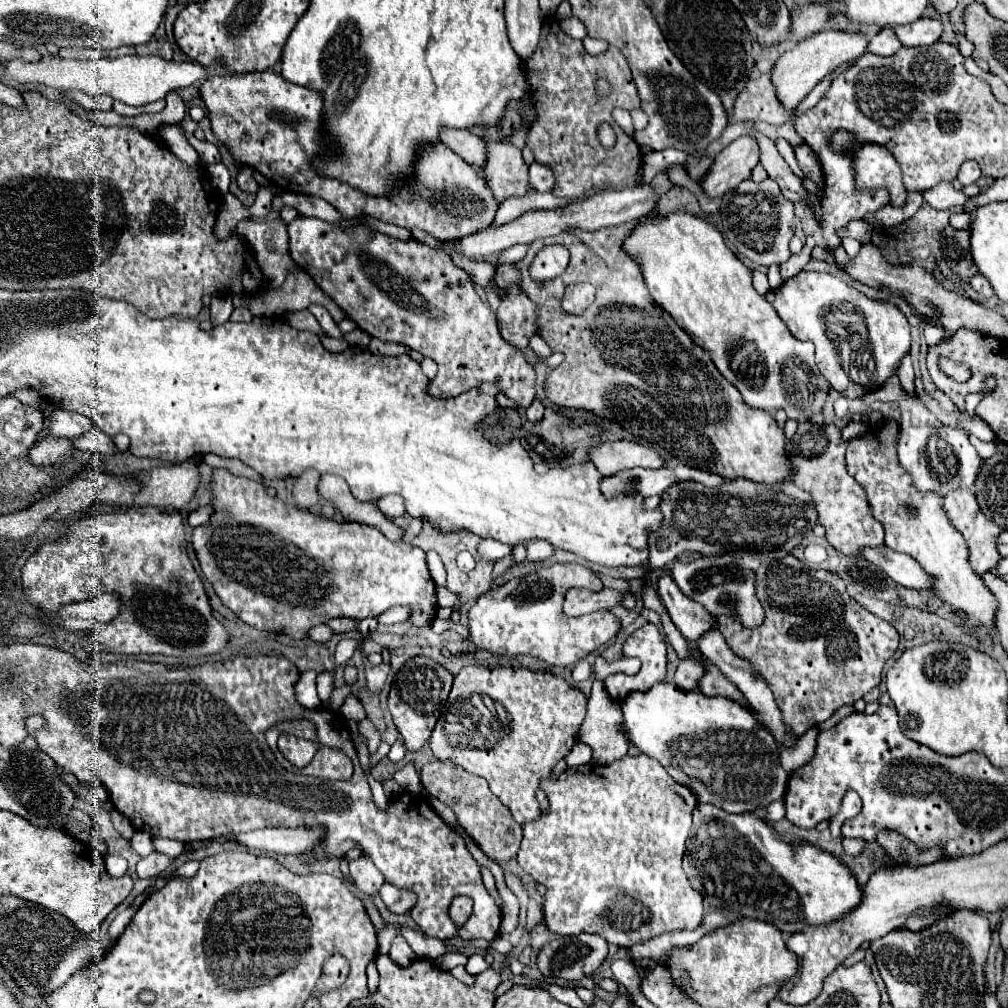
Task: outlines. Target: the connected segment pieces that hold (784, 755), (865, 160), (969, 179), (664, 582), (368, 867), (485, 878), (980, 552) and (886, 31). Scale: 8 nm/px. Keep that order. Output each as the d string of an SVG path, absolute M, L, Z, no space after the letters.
M813 726L797 740L797 744L793 748L783 748L781 746L781 764L787 772L793 772L793 770L805 766L813 758L815 744L817 744L817 734L819 734L819 728Z
M867 144L859 148L857 160L857 184L861 188L875 188L885 186L891 190L891 204L903 204L905 202L905 188L901 182L901 170L895 158L881 146Z
M965 162L965 164L959 168L957 180L959 180L963 186L969 186L969 184L977 182L979 178L981 178L981 168L977 168L977 164L973 164L973 162Z
M663 574L659 578L659 598L663 606L667 608L673 624L677 630L687 638L697 642L705 632L709 632L715 624L715 618L705 612L705 608L693 600L689 600L673 582L669 574Z
M359 856L357 860L349 862L349 872L355 880L355 888L363 894L363 896L375 896L379 892L379 888L385 884L383 874L375 868L373 860L369 860L369 856Z
M481 867L480 873L482 876L482 881L485 885L485 887L487 888L488 892L494 898L497 906L499 908L502 908L503 907L503 901L502 901L500 894L499 894L499 891L496 887L496 882L495 882L495 879L494 879L492 873L486 867Z
M953 488L953 492L949 492L945 496L945 510L949 520L955 524L955 528L965 536L967 546L969 546L969 554L971 554L971 566L977 574L985 574L997 568L1001 554L997 552L997 536L1003 532L1003 528L999 524L995 524L993 520L989 520L979 504L977 504L977 496L971 488Z
M883 28L871 42L869 42L869 52L873 52L873 54L877 54L877 56L891 56L891 54L895 54L899 48L903 48L901 46L901 42L897 40L897 36L895 36L895 32L891 30L891 28Z

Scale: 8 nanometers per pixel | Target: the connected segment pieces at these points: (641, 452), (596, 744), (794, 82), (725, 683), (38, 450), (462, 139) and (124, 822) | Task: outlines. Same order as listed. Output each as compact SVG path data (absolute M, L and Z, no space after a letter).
M617 440L617 442L603 442L597 448L589 450L591 462L597 466L597 470L603 476L613 476L619 470L627 468L661 468L665 464L663 456L649 446L629 442L629 440Z
M599 680L593 682L579 740L591 746L593 760L599 764L611 764L627 756L631 746L625 732L621 732L621 708L609 698L603 682Z
M823 30L813 34L813 38L799 42L797 46L789 48L773 68L773 84L777 86L777 96L785 108L793 108L801 102L825 76L833 74L839 66L851 64L865 54L867 40L857 32L845 30Z
M705 660L705 676L699 682L699 690L707 696L727 696L727 698L737 700L739 704L743 704L747 708L747 704L745 704L743 696L739 694L739 690L729 680L725 680L725 676L717 670L717 666L713 666L707 660Z
M43 438L33 446L33 450L29 450L29 460L37 466L51 466L57 464L63 456L69 456L71 448L73 448L71 440Z
M441 128L441 142L445 142L455 154L459 154L467 164L471 166L485 166L487 160L487 148L485 142L473 134L471 130L453 130L453 128Z
M111 812L111 820L113 820L113 824L115 824L115 830L121 834L121 836L125 836L125 838L131 838L133 834L135 834L135 830L133 830L133 826L131 826L131 822L129 822L129 818L125 816L125 814L121 814L121 812Z

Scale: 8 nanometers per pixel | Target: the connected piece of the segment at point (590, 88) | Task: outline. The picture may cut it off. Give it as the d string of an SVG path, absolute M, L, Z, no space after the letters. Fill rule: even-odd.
M555 22L553 26L545 24L545 40L539 42L535 54L525 60L527 80L531 84L533 102L537 108L537 120L529 130L527 146L535 152L535 160L549 164L557 174L555 196L581 196L585 190L595 186L609 188L633 188L637 186L637 168L641 162L641 148L637 142L627 136L611 118L615 102L619 100L635 100L639 102L637 88L631 78L631 70L627 66L625 56L609 46L603 54L591 56L585 52L581 40L573 40L567 36ZM605 78L611 84L611 96L599 98L595 108L595 82ZM601 124L611 124L615 130L617 142L611 150L603 148L597 138L597 128ZM615 164L615 166L607 166Z

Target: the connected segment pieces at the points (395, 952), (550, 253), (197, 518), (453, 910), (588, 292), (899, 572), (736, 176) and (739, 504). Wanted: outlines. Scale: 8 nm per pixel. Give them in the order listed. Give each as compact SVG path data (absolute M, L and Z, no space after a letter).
M397 936L391 944L391 950L389 950L389 956L395 964L399 966L409 966L413 960L415 960L415 954L411 950L411 946L407 944L407 940L403 936Z
M545 246L535 256L529 272L537 281L561 276L569 264L569 250L565 246Z
M207 504L207 506L201 506L201 508L195 508L191 514L189 514L189 518L187 518L187 524L191 526L191 528L197 528L197 526L201 526L201 524L205 524L209 518L211 518L211 514L215 512L215 508L211 506L211 504Z
M457 896L449 907L449 915L458 928L463 926L469 918L473 908L473 901L467 896Z
M571 284L565 288L561 304L567 314L581 316L589 304L595 300L595 286L591 284Z
M889 546L861 548L859 556L879 566L889 578L893 578L901 586L915 588L915 590L929 590L933 586L933 578L925 574L923 568L911 556L895 552Z
M741 136L715 156L713 166L703 176L703 190L707 196L723 196L737 188L745 178L751 178L759 162L759 148L751 136Z
M695 480L681 482L681 484L675 484L673 488L665 490L659 508L665 514L665 520L663 520L661 530L657 530L655 534L649 536L649 562L645 564L649 570L671 564L683 552L697 552L703 556L739 552L739 550L747 550L747 552L787 550L789 552L803 540L803 528L805 528L805 536L807 536L817 522L817 510L813 506L793 500L771 486L757 484L751 480L725 480L717 488L703 486Z

